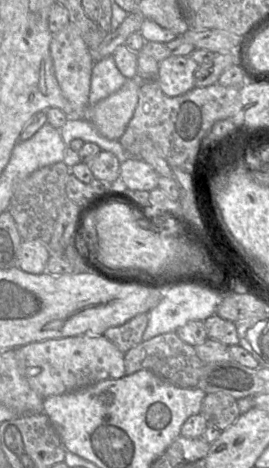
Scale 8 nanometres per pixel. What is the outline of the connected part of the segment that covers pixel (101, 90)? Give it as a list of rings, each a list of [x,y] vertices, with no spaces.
[[[113,56],[96,61],[92,68],[88,104],[94,106],[99,101],[118,91],[128,79],[121,74]]]

